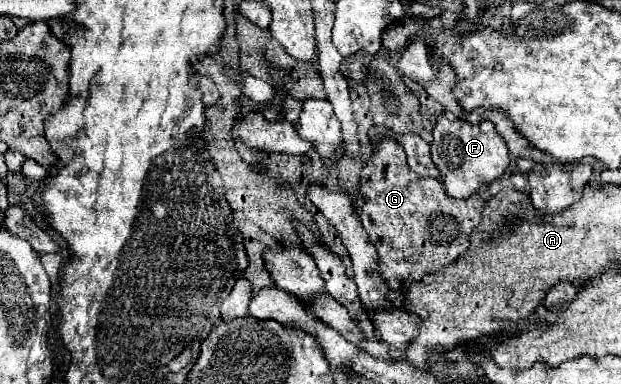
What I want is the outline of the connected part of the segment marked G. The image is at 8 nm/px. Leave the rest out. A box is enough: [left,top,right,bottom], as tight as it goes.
[355,139,485,293]

